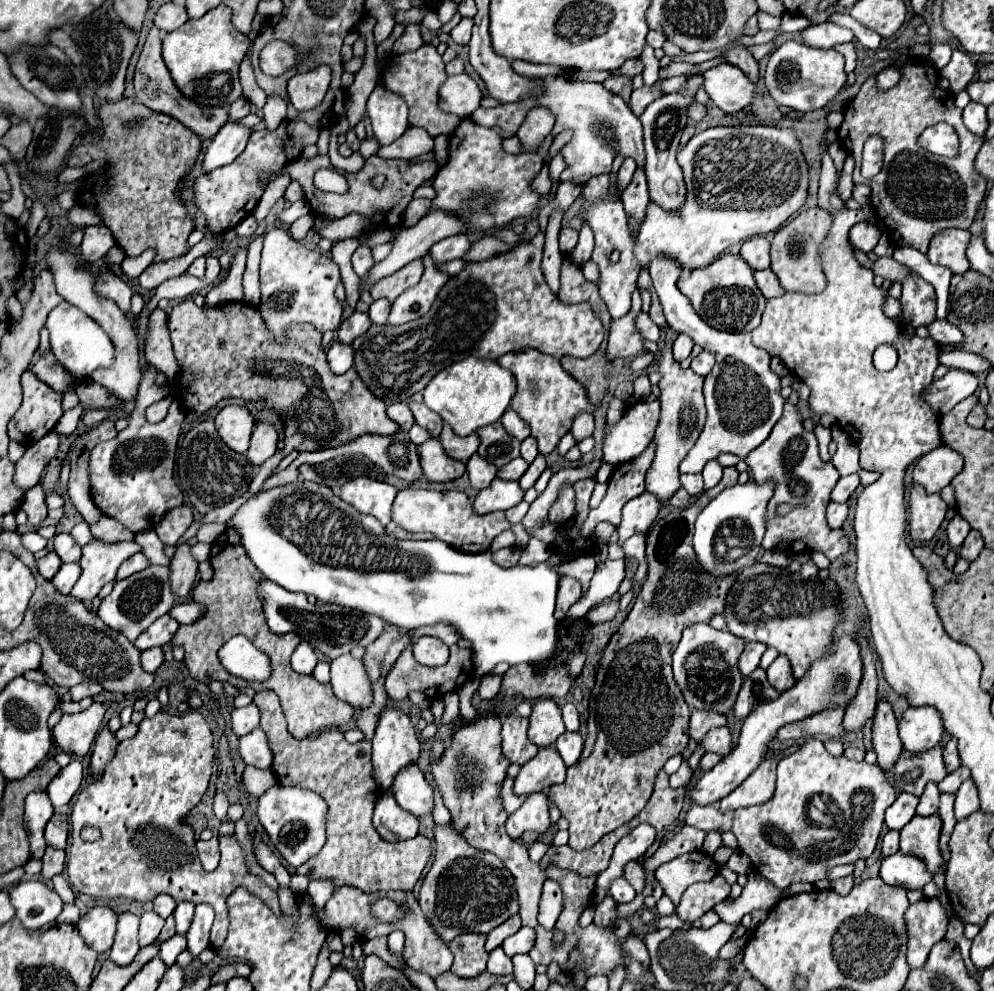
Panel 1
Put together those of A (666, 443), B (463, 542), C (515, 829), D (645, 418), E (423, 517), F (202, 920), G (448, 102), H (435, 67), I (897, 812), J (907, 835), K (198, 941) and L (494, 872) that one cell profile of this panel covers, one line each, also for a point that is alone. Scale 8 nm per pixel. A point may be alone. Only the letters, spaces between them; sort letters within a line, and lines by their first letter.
A
B E
C
D
F K
G
H
I
J
L

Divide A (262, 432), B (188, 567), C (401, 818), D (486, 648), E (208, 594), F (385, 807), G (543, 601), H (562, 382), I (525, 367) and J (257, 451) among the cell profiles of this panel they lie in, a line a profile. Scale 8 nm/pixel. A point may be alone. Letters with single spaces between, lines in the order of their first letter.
A J
B
C F
D G
E
H I

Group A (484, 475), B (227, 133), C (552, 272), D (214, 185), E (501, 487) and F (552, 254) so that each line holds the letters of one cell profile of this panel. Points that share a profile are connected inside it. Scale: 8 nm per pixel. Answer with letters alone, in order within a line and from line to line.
A
B
C F
D
E

